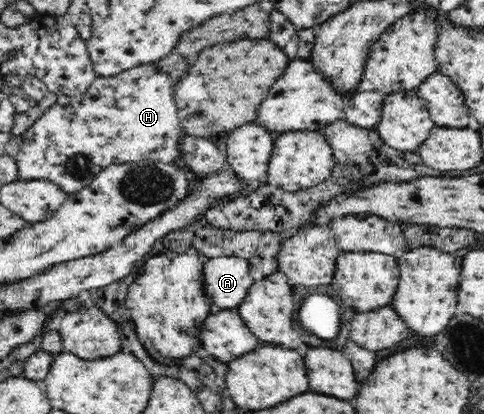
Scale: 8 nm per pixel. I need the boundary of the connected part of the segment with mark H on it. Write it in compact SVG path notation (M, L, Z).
M154 64L143 65L135 67L132 70L123 71L113 78L96 78L95 84L86 91L85 94L77 95L74 98L70 98L70 102L66 106L59 106L54 104L49 110L37 119L33 126L21 136L22 145L19 147L19 151L16 155L17 166L19 169L19 179L24 181L30 180L46 180L54 183L54 185L62 188L67 194L80 191L82 188L90 185L90 182L98 173L103 169L106 169L109 165L130 163L142 159L142 157L158 159L164 163L176 164L176 159L179 157L178 153L178 139L180 135L184 133L184 129L181 126L180 118L177 112L177 105L174 99L174 86L171 83L171 79L166 74L159 72Z

